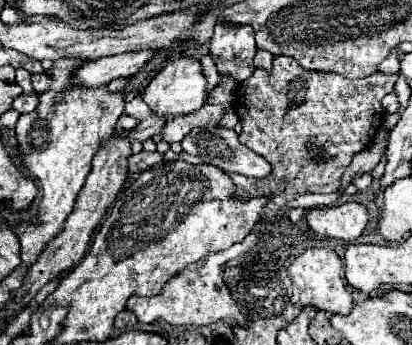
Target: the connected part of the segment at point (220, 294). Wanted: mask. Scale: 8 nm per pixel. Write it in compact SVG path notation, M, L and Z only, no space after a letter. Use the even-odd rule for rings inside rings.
M261 224L259 231L250 233L234 247L230 247L222 253L216 253L216 255L208 257L206 261L200 261L198 265L190 265L190 267L178 271L178 275L170 277L170 281L164 285L164 289L160 289L158 295L130 297L126 309L132 311L138 317L138 321L142 321L142 323L152 323L152 321L162 319L170 325L210 325L220 319L234 319L237 324L244 325L246 317L240 313L236 301L230 297L230 291L220 277L220 265L232 257L238 257L238 255L244 255L246 251L250 251L258 243L266 229L267 225Z

